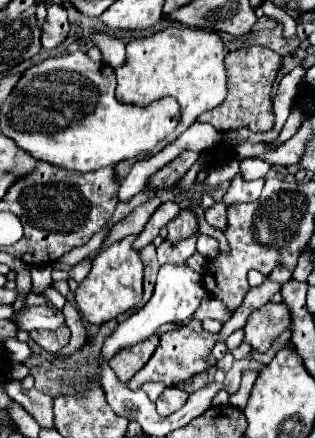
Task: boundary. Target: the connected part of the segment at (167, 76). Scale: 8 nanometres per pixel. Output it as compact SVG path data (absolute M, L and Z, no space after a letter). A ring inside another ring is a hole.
M169 26L153 36L135 38L127 44L127 58L117 72L117 96L127 104L149 104L161 96L175 96L183 108L179 128L155 152L173 142L185 132L199 114L219 106L227 96L227 70L225 70L225 44L219 32L189 26Z

